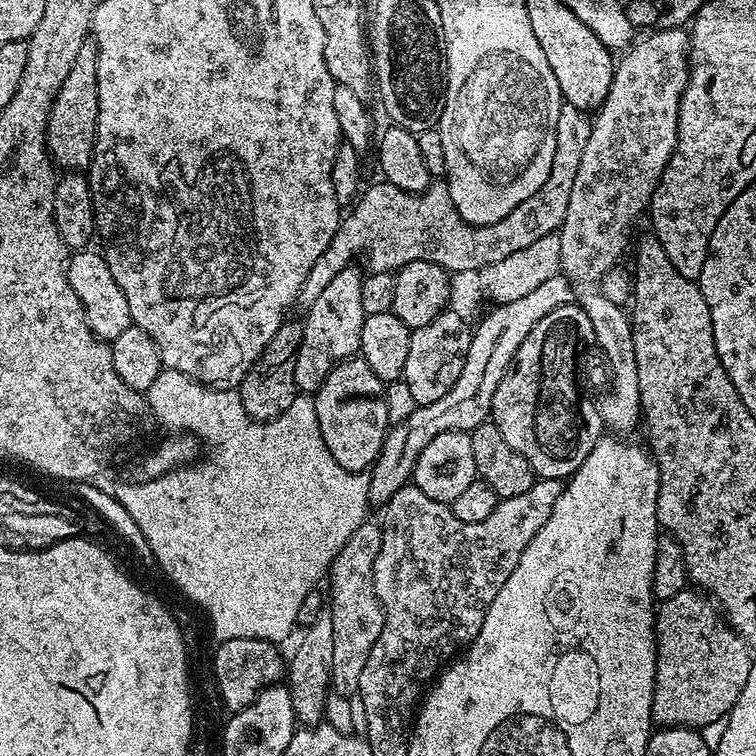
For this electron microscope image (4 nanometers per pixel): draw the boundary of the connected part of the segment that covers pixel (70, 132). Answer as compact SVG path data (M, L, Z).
M89 42L78 50L78 58L74 58L74 66L70 66L70 74L58 90L54 98L54 106L48 115L48 155L61 169L84 170L92 163L92 151L96 141L98 126L98 58L96 45Z

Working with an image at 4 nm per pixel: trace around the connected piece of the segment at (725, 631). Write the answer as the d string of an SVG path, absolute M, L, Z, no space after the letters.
M683 590L674 594L674 598L661 600L656 608L656 681L652 691L652 718L665 728L704 730L707 724L719 725L734 702L738 702L754 656L748 643L727 622L722 623L713 601L699 590L691 591Z

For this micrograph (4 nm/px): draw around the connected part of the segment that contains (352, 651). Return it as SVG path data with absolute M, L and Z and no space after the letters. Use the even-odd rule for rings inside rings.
M365 522L362 526L358 526L358 530L354 530L354 534L350 534L350 538L346 542L346 546L342 546L342 550L332 560L330 569L330 581L332 580L332 600L330 596L330 611L332 614L332 629L334 630L334 662L332 663L332 688L334 692L342 696L355 696L360 691L360 679L362 678L362 670L366 666L366 658L370 658L370 650L374 650L374 642L378 642L378 634L382 634L382 626L384 625L384 611L380 609L380 603L376 597L374 590L374 558L378 554L378 550L382 546L382 534L380 533L380 524L374 522Z

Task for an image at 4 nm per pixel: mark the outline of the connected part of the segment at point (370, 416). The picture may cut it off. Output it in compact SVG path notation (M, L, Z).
M359 358L344 360L341 364L336 364L334 370L330 370L330 374L322 382L322 386L317 388L314 393L316 401L316 413L318 414L318 426L322 430L322 438L326 442L326 450L330 450L330 454L334 454L334 462L338 462L338 466L342 466L351 472L363 472L371 469L372 464L378 458L378 454L384 445L384 437L388 435L390 423L387 416L387 398L385 396L385 381L378 378L378 374L374 374L374 370L370 370L370 366L366 366L366 362Z

